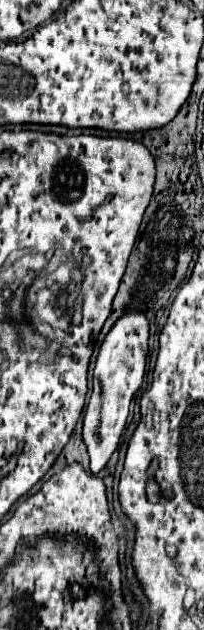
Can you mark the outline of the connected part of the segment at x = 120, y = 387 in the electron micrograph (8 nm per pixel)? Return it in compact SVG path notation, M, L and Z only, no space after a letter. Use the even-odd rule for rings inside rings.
M130 311L116 321L112 333L108 333L104 345L100 347L96 367L94 367L94 379L98 383L94 381L94 389L84 413L84 429L82 429L82 439L86 443L88 457L90 457L90 473L94 475L98 475L106 467L108 459L112 457L112 453L120 443L120 435L126 425L132 395L140 389L144 379L148 333L150 333L150 327L144 313ZM100 397L102 397L102 403L100 403Z

